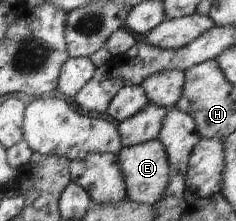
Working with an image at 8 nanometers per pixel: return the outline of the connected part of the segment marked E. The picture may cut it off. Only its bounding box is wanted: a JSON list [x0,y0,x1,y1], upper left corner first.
[118,138,170,205]

